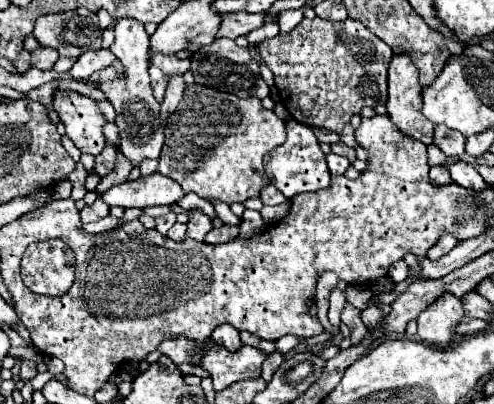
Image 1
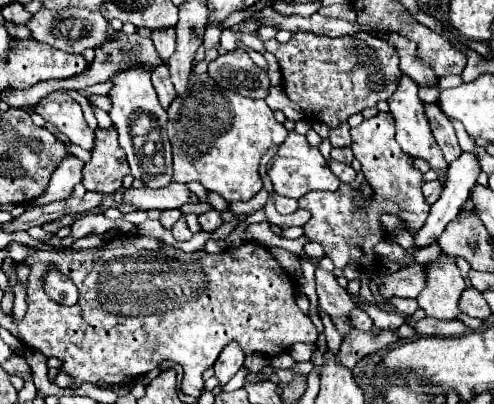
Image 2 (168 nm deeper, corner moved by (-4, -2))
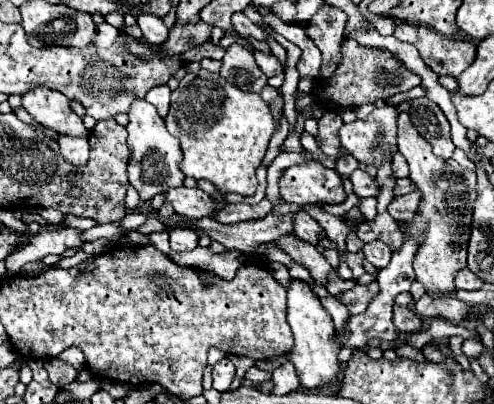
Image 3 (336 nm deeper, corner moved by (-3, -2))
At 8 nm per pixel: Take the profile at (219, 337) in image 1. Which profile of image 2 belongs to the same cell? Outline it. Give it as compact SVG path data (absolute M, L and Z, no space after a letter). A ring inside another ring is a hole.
M230 342L214 362L214 372L220 384L226 384L242 366L244 366L244 352L240 350L240 344Z

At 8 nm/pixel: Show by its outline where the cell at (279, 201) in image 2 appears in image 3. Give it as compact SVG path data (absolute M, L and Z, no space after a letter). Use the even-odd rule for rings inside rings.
M299 210L299 212L295 214L295 234L297 234L301 240L317 246L319 240L321 240L321 236L323 236L323 228L321 228L309 214L305 214L303 210Z

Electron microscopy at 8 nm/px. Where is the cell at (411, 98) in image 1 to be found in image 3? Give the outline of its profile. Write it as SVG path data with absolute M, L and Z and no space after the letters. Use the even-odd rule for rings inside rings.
M405 112L399 114L397 122L397 148L409 164L409 180L421 192L419 210L413 222L407 224L409 236L423 236L413 260L417 280L431 296L453 296L455 274L467 266L467 242L471 234L471 210L477 198L477 174L475 170L461 168L457 162L437 158L431 152L431 146L427 146L427 140L417 134Z

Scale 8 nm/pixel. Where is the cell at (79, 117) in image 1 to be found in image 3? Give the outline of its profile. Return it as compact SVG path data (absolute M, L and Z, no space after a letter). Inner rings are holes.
M35 88L21 96L23 108L43 124L45 128L51 128L59 134L71 134L71 136L85 136L87 128L83 126L83 120L69 108L69 98L61 92L49 90L49 88Z

